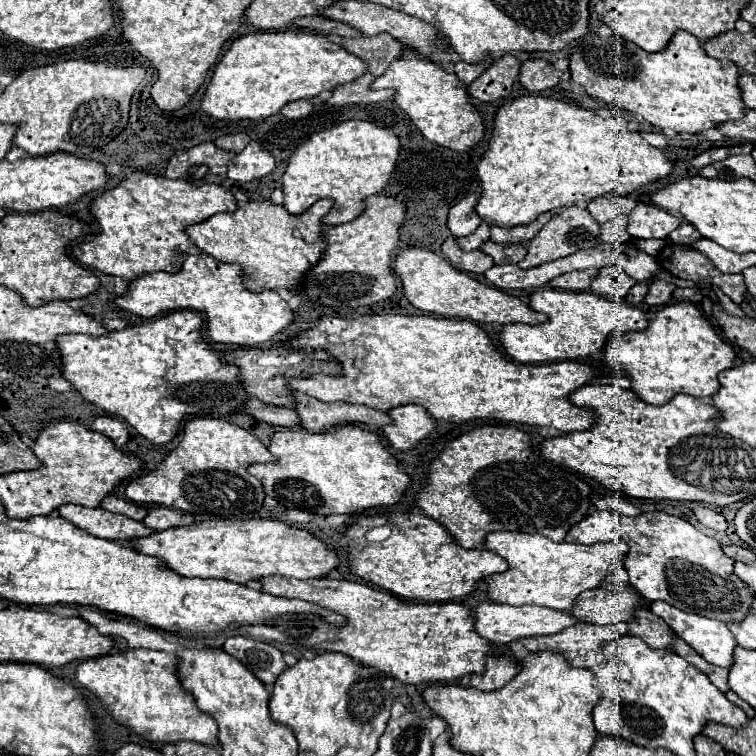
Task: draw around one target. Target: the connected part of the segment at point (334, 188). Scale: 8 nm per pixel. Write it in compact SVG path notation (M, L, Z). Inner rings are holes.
M348 120L330 130L322 130L314 134L308 142L298 146L290 156L282 184L284 206L292 214L300 214L316 200L332 198L334 206L322 218L322 224L326 226L346 224L362 212L364 208L362 202L366 196L378 194L386 186L386 180L390 178L396 166L398 152L400 152L398 138L390 130L378 128L372 122Z

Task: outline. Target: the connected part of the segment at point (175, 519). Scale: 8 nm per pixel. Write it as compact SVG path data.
M154 506L148 510L148 514L142 522L144 522L144 526L148 526L152 530L166 530L166 528L174 528L174 526L192 524L194 516L190 516L186 512L178 512L168 506Z

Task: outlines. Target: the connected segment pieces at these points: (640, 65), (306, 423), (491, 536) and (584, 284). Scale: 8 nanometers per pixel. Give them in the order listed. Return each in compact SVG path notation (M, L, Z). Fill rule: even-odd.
M676 30L668 46L660 52L644 52L636 44L630 44L620 40L620 36L614 34L614 44L608 38L596 38L586 50L576 52L570 56L570 76L572 82L582 86L588 96L606 100L614 106L622 106L628 112L640 114L644 120L648 120L652 126L666 130L672 128L674 132L690 132L698 134L702 130L714 128L720 122L734 120L744 114L746 106L740 100L738 90L738 68L730 60L716 60L710 58L704 50L698 38L684 30Z
M292 394L296 402L296 414L300 426L310 432L322 432L336 424L370 424L372 428L380 428L390 424L386 412L366 408L362 404L348 404L348 402L322 402L318 398L310 398L306 394ZM386 416L386 418L384 418Z
M488 532L484 546L508 562L504 574L492 574L486 578L488 598L494 602L506 602L510 606L546 606L554 610L570 610L580 592L596 588L600 580L616 570L622 570L624 554L628 544L602 542L602 544L574 544L574 542L552 542L550 538L538 534L520 534L520 532Z
M588 268L588 270L574 270L562 276L556 276L554 280L550 280L550 286L560 288L560 290L572 290L572 292L584 292L590 288L590 282L596 278L598 270L596 268Z

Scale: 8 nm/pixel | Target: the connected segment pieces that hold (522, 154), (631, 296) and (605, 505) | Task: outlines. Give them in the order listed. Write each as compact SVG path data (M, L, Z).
M526 94L508 100L494 114L488 150L478 162L482 194L474 210L488 224L510 228L518 224L528 224L530 220L536 220L542 212L558 210L564 204L592 200L604 194L626 196L646 182L666 178L670 172L672 164L666 160L662 150L650 146L640 132L628 130L622 118L602 120L594 116L592 110L544 96Z
M638 282L636 286L630 288L630 292L628 292L628 296L626 296L626 302L630 302L630 304L636 306L636 304L640 304L640 302L644 300L646 292L648 292L648 284L646 284L646 282Z
M614 494L614 496L594 496L592 504L598 510L614 510L614 512L620 512L624 516L638 516L640 514L640 510L632 502L628 502L624 496L620 496L620 494Z

